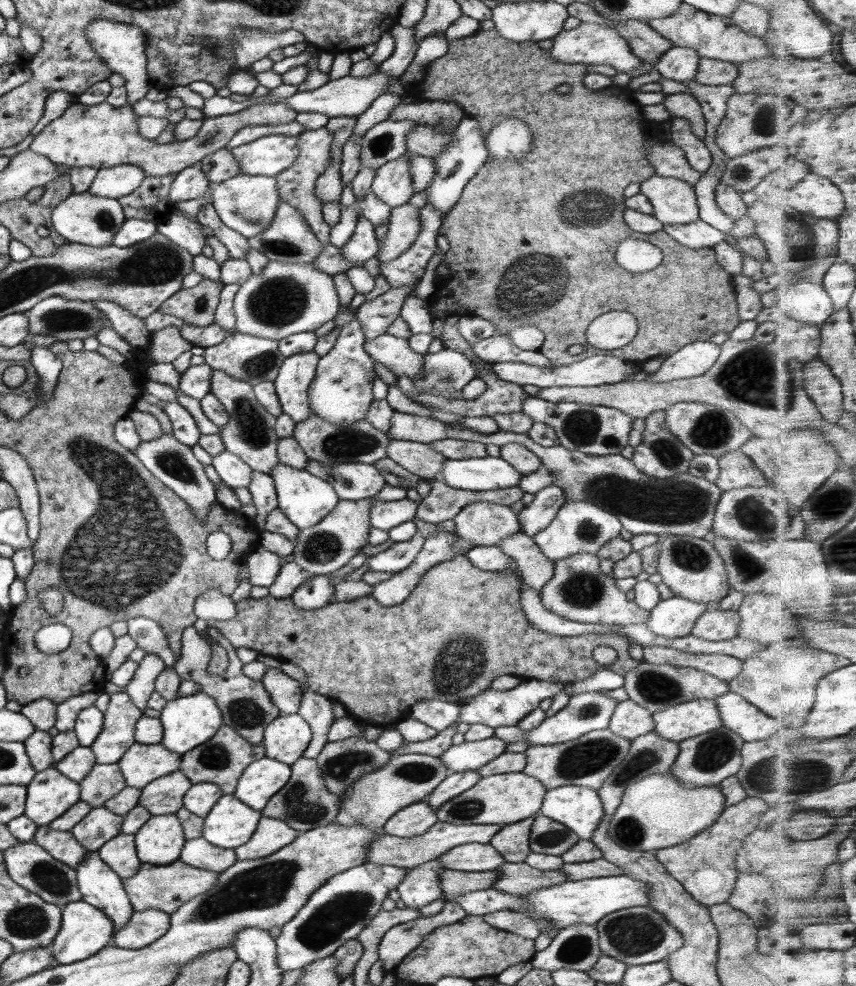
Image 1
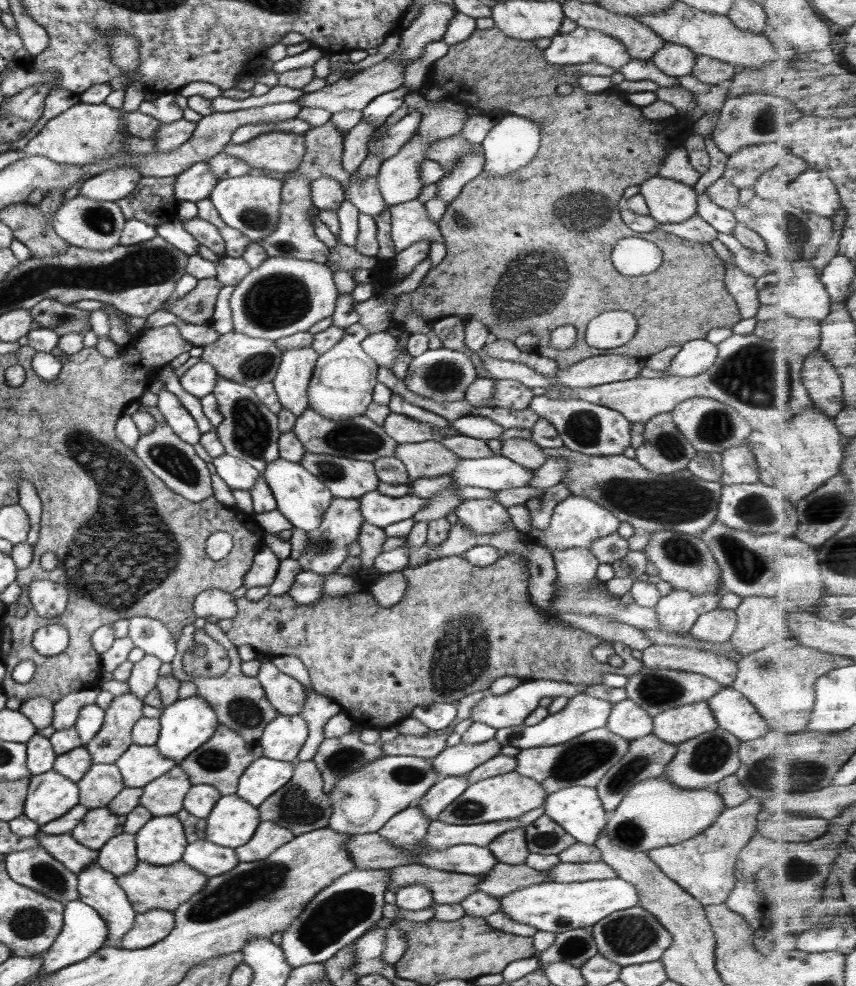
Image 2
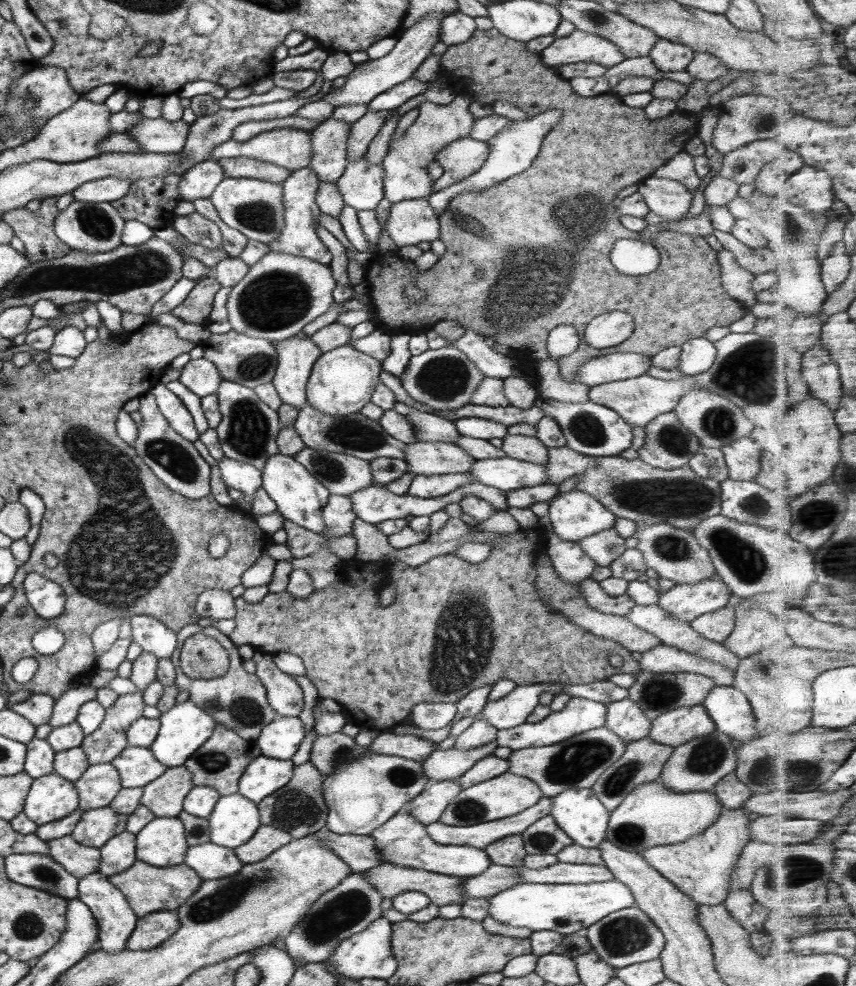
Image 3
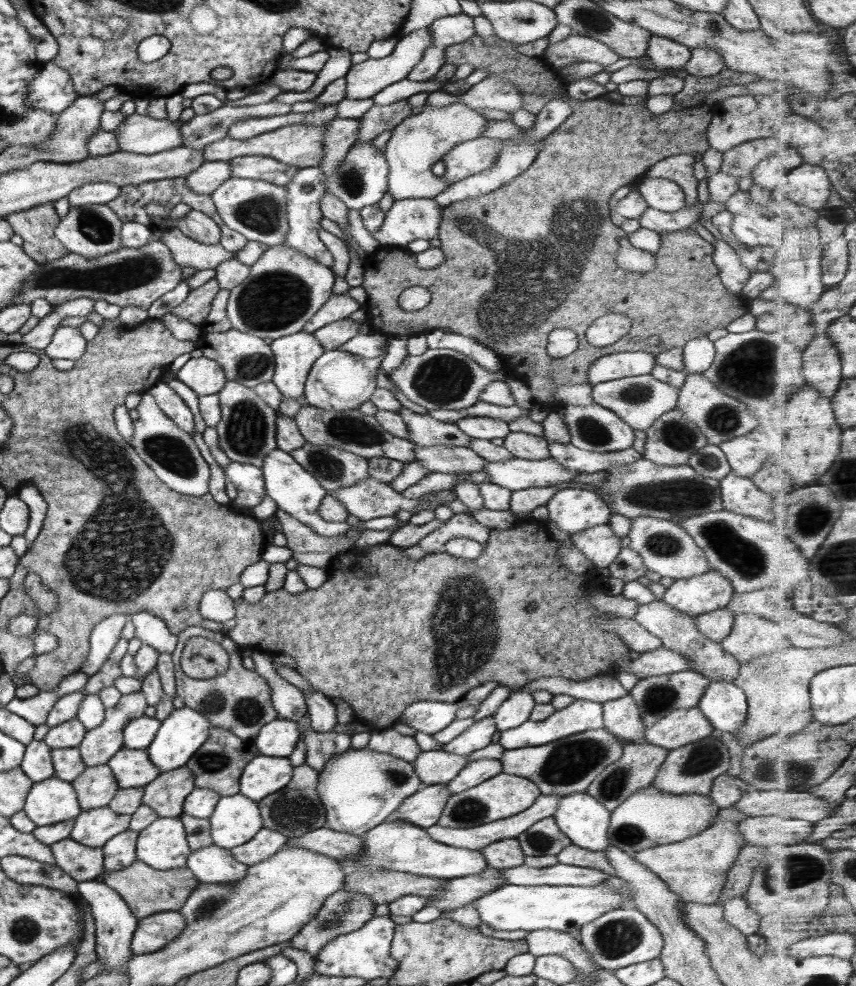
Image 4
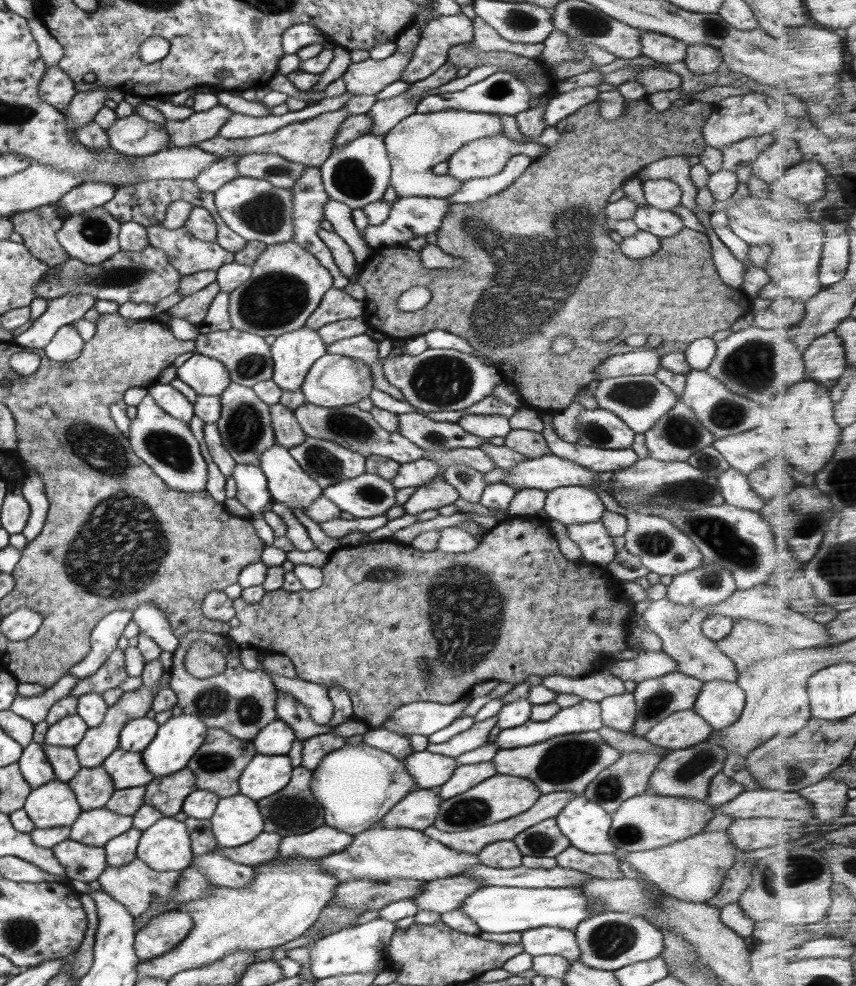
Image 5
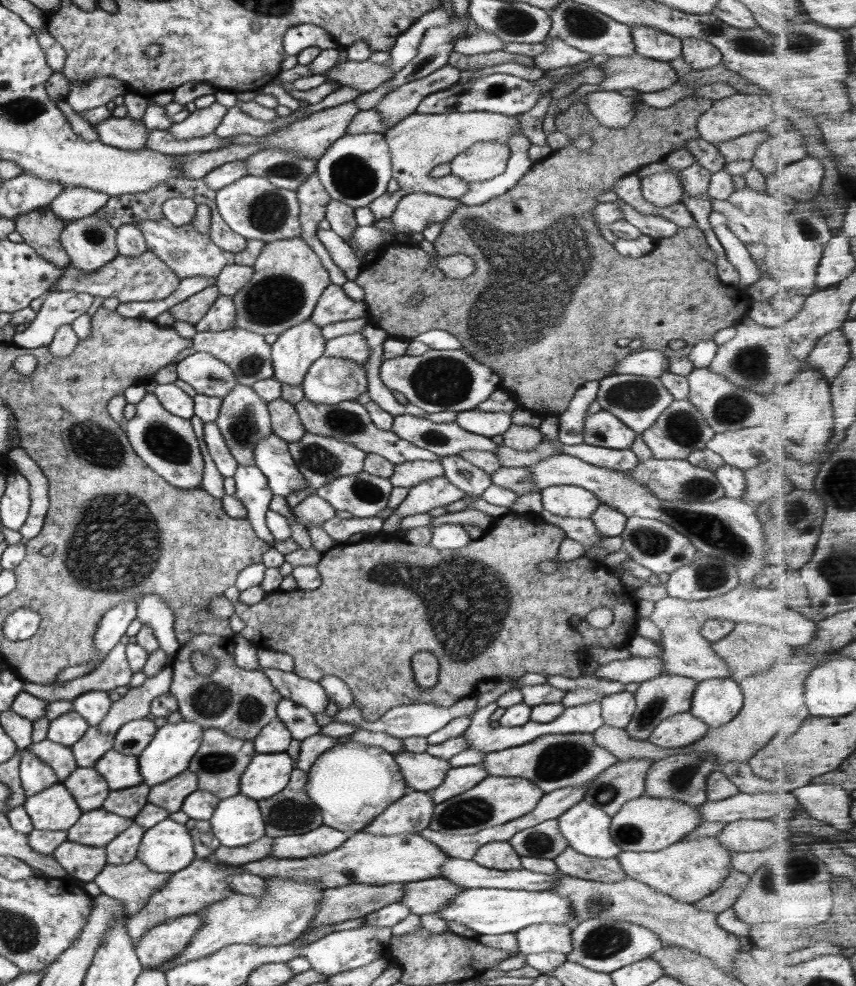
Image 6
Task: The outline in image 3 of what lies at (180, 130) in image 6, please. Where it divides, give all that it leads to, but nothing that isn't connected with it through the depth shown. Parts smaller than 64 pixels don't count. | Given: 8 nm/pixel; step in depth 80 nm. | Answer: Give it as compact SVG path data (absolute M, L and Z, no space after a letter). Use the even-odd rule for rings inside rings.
M324 81L321 90L313 97L280 100L280 102L270 102L270 104L262 104L262 106L248 106L248 108L238 108L237 110L221 109L210 116L198 117L198 120L192 122L192 125L190 125L190 132L188 132L184 149L180 152L179 162L175 162L175 166L171 168L170 173L182 175L196 163L208 160L210 156L212 156L212 150L216 150L222 142L231 140L234 129L244 122L270 121L296 115L300 106L310 104L310 102L320 101L325 94L328 94L330 90L332 90L333 82L334 81Z

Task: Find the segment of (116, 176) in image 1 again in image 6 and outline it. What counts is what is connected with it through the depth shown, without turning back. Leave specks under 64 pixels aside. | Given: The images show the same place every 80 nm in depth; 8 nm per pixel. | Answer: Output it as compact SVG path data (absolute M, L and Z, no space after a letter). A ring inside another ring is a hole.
M83 186L66 187L52 199L48 206L64 222L79 220L94 215L110 196Z

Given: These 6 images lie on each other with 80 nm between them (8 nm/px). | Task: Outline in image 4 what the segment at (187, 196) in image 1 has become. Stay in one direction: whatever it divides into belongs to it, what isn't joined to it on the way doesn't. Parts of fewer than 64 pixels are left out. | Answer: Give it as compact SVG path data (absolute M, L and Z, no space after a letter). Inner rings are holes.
M204 161L186 178L189 191L211 195L225 180L232 177L232 169L226 161Z

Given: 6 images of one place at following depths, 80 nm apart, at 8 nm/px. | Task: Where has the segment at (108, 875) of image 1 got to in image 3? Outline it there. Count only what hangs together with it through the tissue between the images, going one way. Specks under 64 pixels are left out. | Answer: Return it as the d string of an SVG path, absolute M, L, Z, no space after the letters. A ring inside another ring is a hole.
M99 871L83 876L78 881L78 900L81 900L86 906L90 907L98 925L99 935L98 940L93 944L94 950L120 952L126 949L127 939L136 928L138 916L131 909L124 893L109 881L108 876Z

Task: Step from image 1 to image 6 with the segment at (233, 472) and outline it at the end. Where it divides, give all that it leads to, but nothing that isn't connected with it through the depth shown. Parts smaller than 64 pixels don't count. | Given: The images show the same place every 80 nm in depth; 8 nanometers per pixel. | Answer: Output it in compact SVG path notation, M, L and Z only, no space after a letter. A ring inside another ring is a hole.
M254 464L252 466L237 465L233 476L236 484L235 496L238 497L247 510L247 519L254 532L271 547L275 538L267 527L265 516L273 497L268 479Z

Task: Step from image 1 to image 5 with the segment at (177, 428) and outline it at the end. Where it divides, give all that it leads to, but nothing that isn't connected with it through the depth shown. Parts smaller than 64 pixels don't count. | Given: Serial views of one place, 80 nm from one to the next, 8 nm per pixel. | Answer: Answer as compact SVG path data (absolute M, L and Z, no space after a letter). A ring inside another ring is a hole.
M155 382L147 389L147 392L153 396L153 399L161 406L170 416L182 419L182 422L188 423L195 415L193 404L173 386Z

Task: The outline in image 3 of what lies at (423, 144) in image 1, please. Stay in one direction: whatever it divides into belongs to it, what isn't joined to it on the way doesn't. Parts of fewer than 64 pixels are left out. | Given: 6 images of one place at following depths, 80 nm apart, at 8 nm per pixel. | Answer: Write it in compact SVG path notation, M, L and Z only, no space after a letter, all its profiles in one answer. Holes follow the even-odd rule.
M467 137L450 142L438 152L434 160L443 168L443 175L433 181L432 192L447 189L457 180L462 180L483 167L488 159L488 144Z

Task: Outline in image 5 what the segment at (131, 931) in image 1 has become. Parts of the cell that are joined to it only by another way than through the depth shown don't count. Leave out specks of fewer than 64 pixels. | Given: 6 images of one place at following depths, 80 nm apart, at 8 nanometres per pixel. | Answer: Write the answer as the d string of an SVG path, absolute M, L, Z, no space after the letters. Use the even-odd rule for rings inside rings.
M170 910L151 918L136 931L134 948L139 960L152 960L176 948L194 926L184 910Z

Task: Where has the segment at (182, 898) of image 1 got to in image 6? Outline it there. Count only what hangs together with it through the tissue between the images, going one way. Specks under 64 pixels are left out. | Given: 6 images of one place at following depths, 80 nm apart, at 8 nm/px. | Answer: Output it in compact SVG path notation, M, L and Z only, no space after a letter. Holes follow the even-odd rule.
M136 858L123 865L106 863L93 881L102 894L122 902L125 914L129 916L142 910L150 895L161 889L170 875L154 872Z

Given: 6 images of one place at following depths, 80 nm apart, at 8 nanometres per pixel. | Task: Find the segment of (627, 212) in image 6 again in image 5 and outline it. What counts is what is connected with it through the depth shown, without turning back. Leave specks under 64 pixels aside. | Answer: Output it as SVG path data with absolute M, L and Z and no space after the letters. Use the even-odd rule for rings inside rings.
M652 206L638 208L631 220L639 229L660 238L674 236L684 228L682 219L676 214Z

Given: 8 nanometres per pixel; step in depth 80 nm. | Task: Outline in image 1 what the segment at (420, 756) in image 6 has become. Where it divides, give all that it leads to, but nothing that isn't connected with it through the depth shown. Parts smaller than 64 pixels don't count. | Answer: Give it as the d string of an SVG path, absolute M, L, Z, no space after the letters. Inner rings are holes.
M494 736L458 745L451 745L442 756L441 761L454 773L465 770L477 770L500 756L506 750L507 742Z

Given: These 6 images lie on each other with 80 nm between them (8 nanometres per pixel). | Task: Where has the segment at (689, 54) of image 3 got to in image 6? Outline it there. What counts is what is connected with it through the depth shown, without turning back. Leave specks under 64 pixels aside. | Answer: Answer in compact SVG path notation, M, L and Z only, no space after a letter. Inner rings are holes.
M631 26L635 52L657 61L670 62L682 55L682 41L647 26Z

